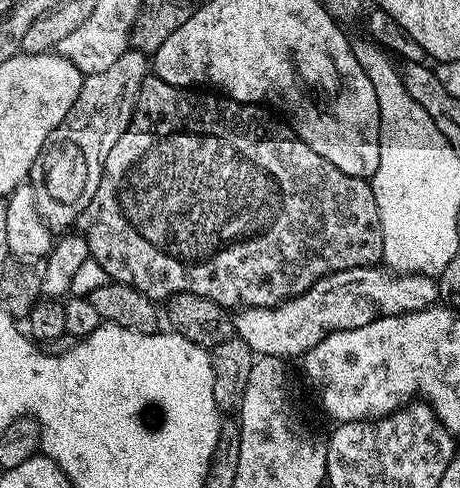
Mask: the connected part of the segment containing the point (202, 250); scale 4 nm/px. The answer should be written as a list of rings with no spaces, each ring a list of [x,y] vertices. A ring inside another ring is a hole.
[[[148,76],[142,81],[132,120],[124,136],[120,136],[120,140],[112,144],[108,160],[104,160],[100,188],[96,188],[96,196],[88,211],[90,258],[98,261],[98,266],[107,274],[107,279],[123,282],[125,286],[135,286],[151,300],[166,300],[175,294],[199,294],[223,308],[249,308],[277,306],[279,302],[285,302],[295,294],[303,294],[309,286],[328,274],[361,266],[377,267],[383,261],[386,238],[382,235],[382,221],[369,181],[340,172],[336,164],[328,164],[324,156],[312,152],[312,148],[308,148],[308,144],[304,144],[304,140],[300,140],[297,134],[284,128],[281,121],[273,122],[265,112],[267,113],[261,105],[236,102],[233,98],[219,96],[214,92],[199,92],[194,88],[173,86],[157,76]]]

